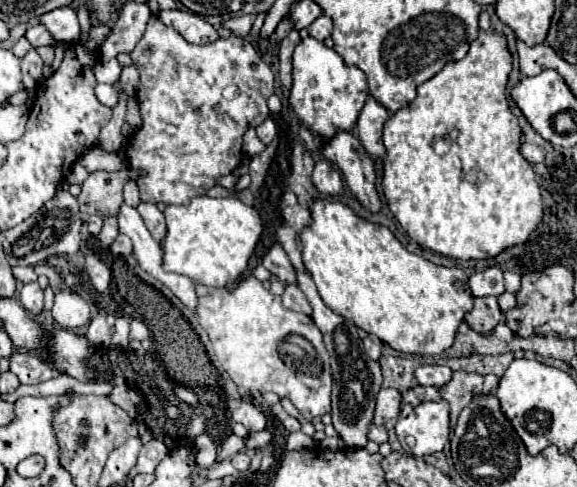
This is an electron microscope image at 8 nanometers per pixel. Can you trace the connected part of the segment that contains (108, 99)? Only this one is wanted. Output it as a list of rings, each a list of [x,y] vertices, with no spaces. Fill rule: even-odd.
[[[98,83],[96,85],[96,97],[102,105],[106,107],[114,107],[118,103],[118,91],[112,87],[112,85],[106,85],[106,83]]]

